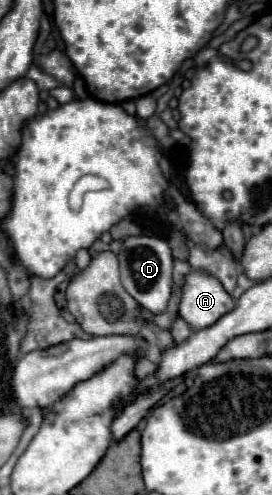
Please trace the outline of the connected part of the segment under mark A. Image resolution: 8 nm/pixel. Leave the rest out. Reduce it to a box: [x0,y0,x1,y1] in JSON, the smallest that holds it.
[180,269,232,329]

